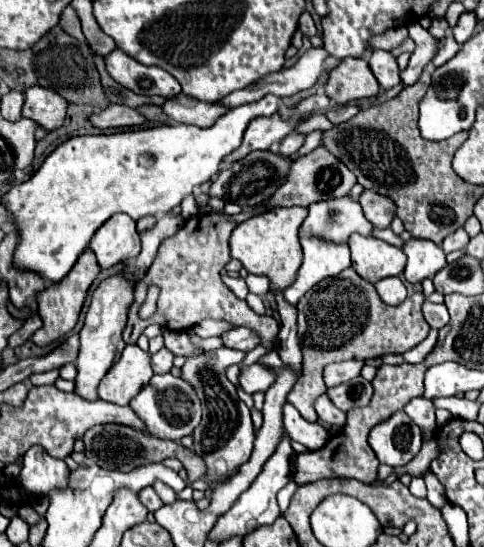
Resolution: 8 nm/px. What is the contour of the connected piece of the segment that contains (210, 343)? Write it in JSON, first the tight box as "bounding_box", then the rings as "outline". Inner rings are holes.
{"bounding_box":[188,333,224,350],"outline":[[[189,333],[188,335],[190,336],[194,344],[196,344],[199,348],[202,348],[203,350],[215,350],[224,346],[220,337],[202,339],[194,334]]]}

